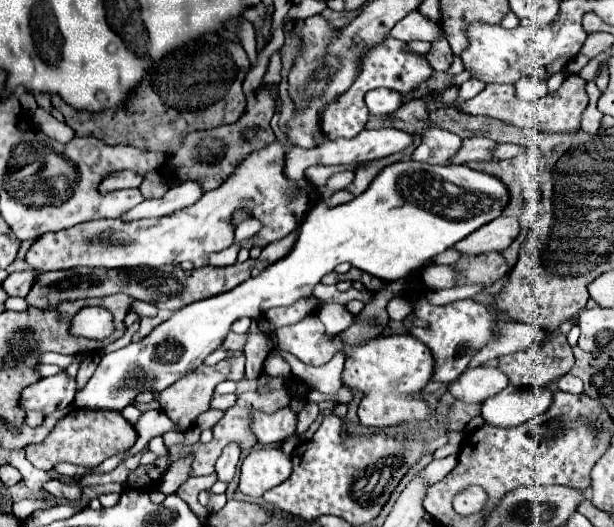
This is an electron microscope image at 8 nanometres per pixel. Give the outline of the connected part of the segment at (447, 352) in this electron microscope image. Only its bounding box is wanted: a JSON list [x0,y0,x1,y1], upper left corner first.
[410,294,500,382]

